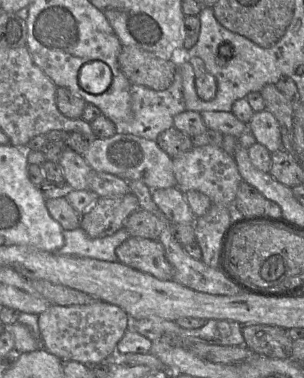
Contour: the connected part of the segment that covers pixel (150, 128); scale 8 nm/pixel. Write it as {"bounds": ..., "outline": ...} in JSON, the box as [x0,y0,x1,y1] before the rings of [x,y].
{"bounds":[114,79,186,141],"outline":[[[173,79],[172,84],[162,91],[157,91],[142,85],[131,85],[131,107],[131,120],[114,123],[117,128],[117,133],[133,134],[156,141],[161,132],[173,126],[174,117],[186,110],[182,92],[182,80]]]}

